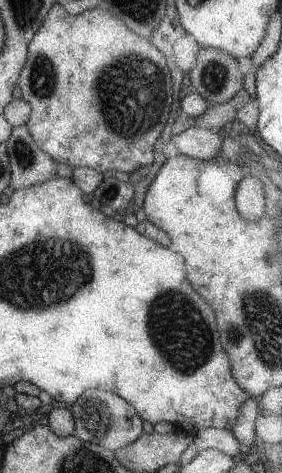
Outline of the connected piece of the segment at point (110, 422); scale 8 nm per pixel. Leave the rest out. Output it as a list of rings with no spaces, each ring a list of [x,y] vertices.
[[[98,388],[85,389],[70,407],[74,420],[73,434],[80,440],[98,444],[113,452],[133,442],[142,434],[142,420],[135,409],[114,392],[105,392]]]

